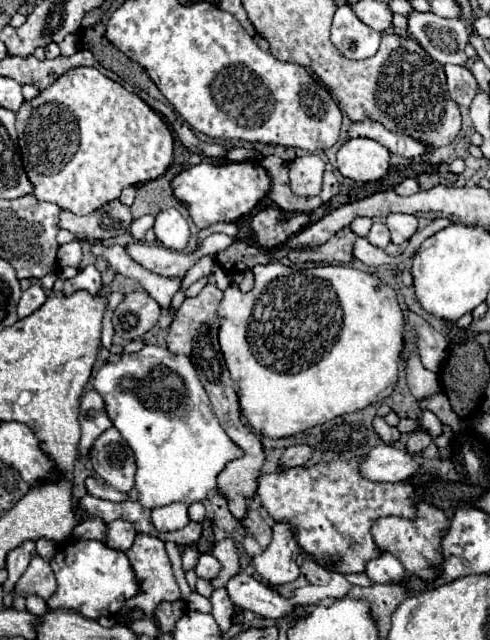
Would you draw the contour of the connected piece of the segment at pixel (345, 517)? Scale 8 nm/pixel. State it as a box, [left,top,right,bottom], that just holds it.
[255,458,417,572]

